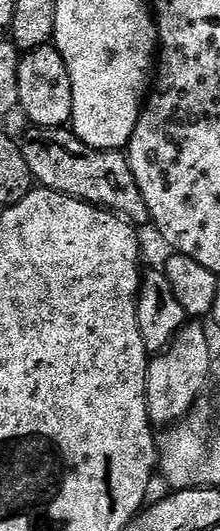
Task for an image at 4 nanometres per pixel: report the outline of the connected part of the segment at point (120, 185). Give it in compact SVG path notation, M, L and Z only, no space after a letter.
M31 128L28 131L21 138L23 155L32 179L40 187L102 206L139 228L150 223L145 200L141 200L141 188L137 188L133 168L123 150L98 150L86 146L67 128Z

